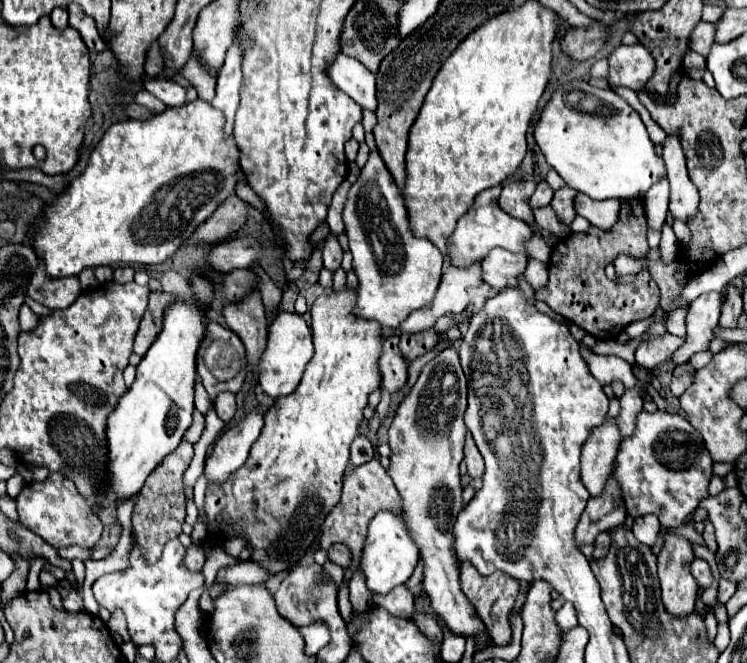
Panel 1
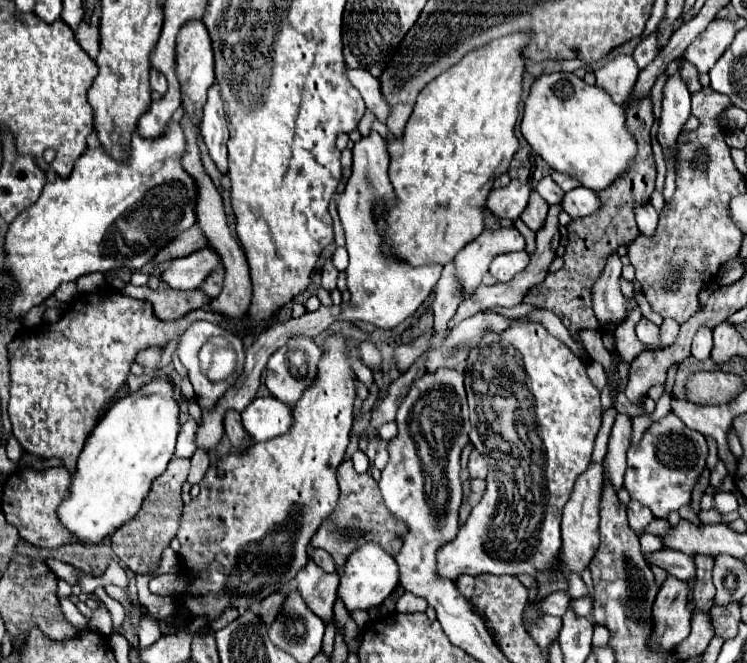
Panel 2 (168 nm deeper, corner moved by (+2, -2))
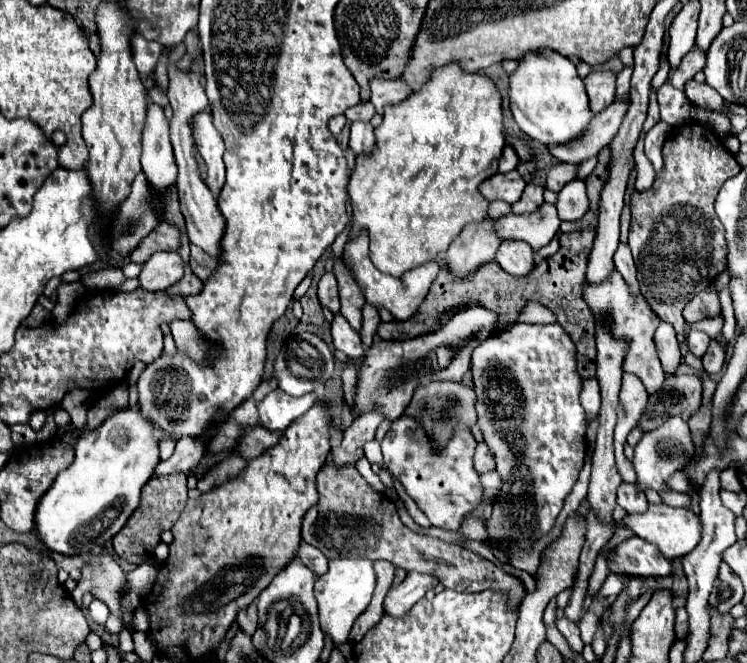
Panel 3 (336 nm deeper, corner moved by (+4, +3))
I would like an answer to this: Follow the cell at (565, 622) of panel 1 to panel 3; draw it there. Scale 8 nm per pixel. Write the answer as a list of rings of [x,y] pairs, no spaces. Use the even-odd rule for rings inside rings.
[[[609,574],[607,576],[607,580],[603,582],[603,586],[599,588],[599,596],[605,596],[605,598],[609,598],[609,596],[617,596],[619,592],[621,592],[621,586],[623,586],[623,582],[621,582],[621,578],[615,574]]]

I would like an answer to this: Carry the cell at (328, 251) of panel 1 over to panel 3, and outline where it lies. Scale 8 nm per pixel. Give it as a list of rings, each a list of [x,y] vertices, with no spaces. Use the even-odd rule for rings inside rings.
[[[325,272],[319,280],[319,302],[327,306],[331,312],[339,312],[339,294],[337,294],[337,280],[333,272]]]

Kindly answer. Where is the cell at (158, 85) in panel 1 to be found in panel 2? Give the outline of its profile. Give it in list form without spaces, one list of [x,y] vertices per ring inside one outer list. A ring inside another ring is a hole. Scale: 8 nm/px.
[[[151,67],[151,89],[157,91],[157,93],[161,93],[161,95],[165,95],[165,91],[167,91],[167,79],[165,79],[165,75],[161,71],[157,71],[155,67]]]

